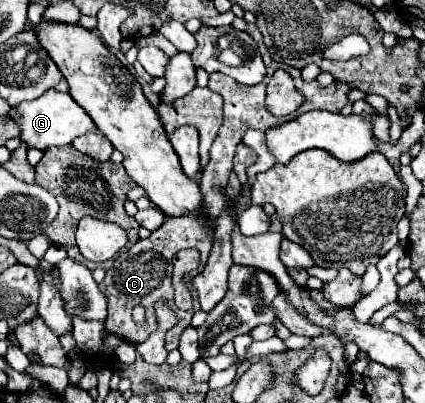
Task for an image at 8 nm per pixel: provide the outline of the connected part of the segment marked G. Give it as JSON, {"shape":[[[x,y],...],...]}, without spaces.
{"shape":[[[56,89],[46,91],[44,95],[40,95],[34,101],[26,101],[20,103],[16,107],[18,113],[18,127],[20,127],[20,141],[30,149],[40,149],[46,151],[50,147],[62,147],[62,145],[70,145],[76,137],[80,137],[82,133],[88,133],[94,127],[94,121],[90,121],[90,115],[68,95],[68,93],[60,93]]]}

